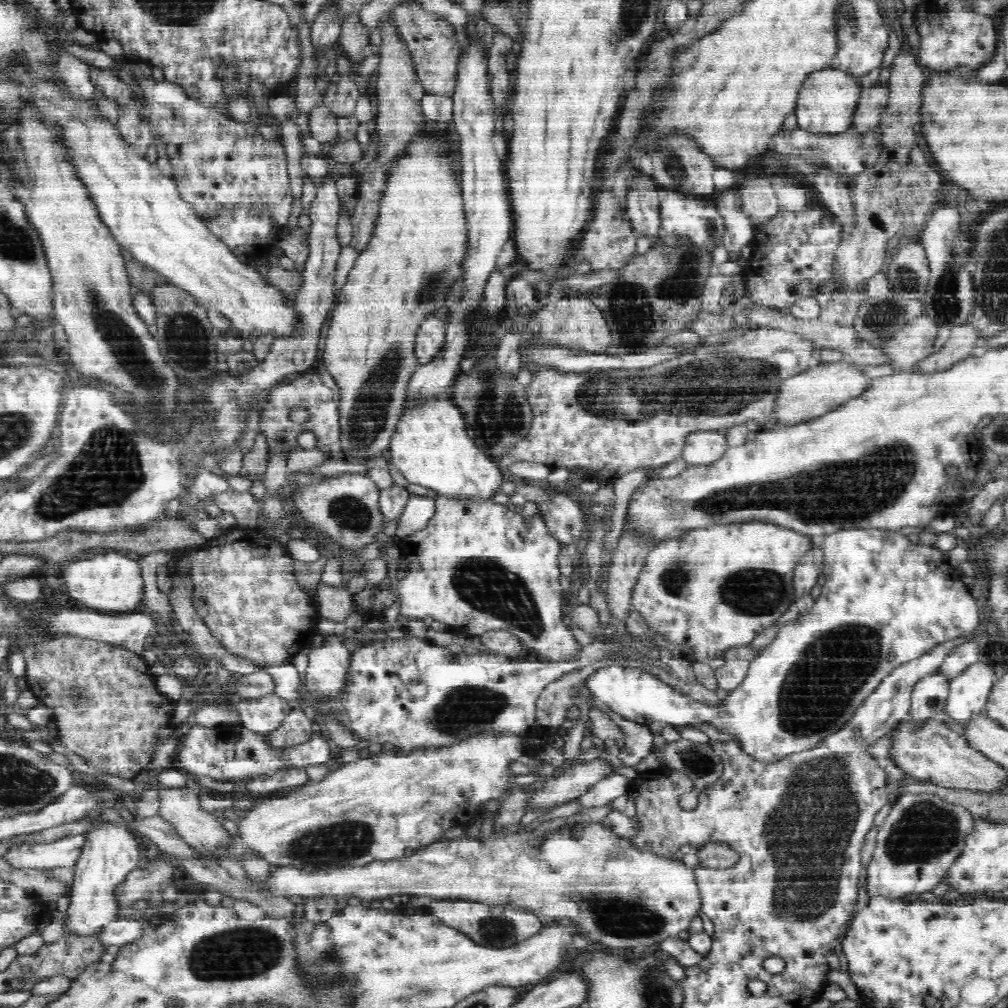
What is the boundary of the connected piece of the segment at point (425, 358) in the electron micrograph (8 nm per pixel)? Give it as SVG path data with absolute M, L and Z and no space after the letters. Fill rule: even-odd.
M442 313L428 314L419 324L415 337L415 355L419 364L426 364L438 354L445 336Z

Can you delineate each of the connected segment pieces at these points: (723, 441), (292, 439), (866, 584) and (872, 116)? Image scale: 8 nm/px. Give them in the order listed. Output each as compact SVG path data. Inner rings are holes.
M696 430L689 434L682 457L686 464L710 464L728 447L726 430Z
M313 370L302 374L302 376L296 376L294 380L288 380L288 382L282 380L280 383L272 386L272 398L268 398L264 402L264 406L262 406L260 428L258 428L258 433L266 438L267 464L273 456L282 455L282 457L287 458L290 453L302 449L298 445L298 436L305 431L314 434L316 437L314 449L318 449L320 453L326 455L326 458L341 456L338 406L339 392L326 386L320 375ZM298 405L307 407L310 410L309 419L302 424L293 423L289 419L290 408ZM278 434L285 434L287 441L284 441L282 444L276 443Z
M851 527L849 530L840 530L839 532L824 536L824 570L822 572L821 595L815 600L815 603L806 614L802 614L797 619L789 621L776 635L776 638L766 648L759 650L758 655L749 662L749 668L744 680L740 682L734 690L730 690L724 699L719 699L718 704L708 704L685 697L682 691L672 688L670 685L658 681L654 676L637 669L635 667L606 667L599 664L592 668L586 679L586 691L589 691L597 700L601 700L616 714L620 714L626 720L638 722L642 726L648 726L652 721L664 721L668 725L693 725L698 722L708 722L717 728L720 732L734 736L736 743L743 750L743 753L752 758L755 762L763 765L772 765L776 762L782 762L792 754L808 752L820 746L822 742L828 739L832 734L842 729L846 722L852 718L858 706L862 704L864 698L878 686L878 683L890 674L890 670L901 665L904 662L921 657L924 653L929 653L937 646L948 644L950 641L958 639L968 640L974 634L974 630L984 626L980 620L980 610L976 599L972 597L969 588L962 581L962 574L947 561L947 555L936 547L917 543L914 544L904 534L898 531L887 530L874 527Z
M889 81L861 88L861 97L856 109L853 126L858 132L874 129L880 122L881 114L889 105Z

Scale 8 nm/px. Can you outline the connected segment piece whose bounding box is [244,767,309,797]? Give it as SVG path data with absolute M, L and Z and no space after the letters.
M304 767L301 768L289 768L288 770L282 770L282 772L273 772L269 775L261 775L256 777L250 777L248 780L244 780L247 789L250 793L256 797L261 797L268 793L273 793L280 789L288 789L309 782Z

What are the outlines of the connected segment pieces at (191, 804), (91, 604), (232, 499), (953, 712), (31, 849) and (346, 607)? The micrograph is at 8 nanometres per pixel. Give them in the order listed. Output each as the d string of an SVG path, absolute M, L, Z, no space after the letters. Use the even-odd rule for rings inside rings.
M187 785L180 788L161 787L158 816L170 824L180 838L184 839L191 847L198 847L198 849L205 847L210 850L211 847L218 846L218 842L222 842L223 835L226 834L226 831L216 822L213 814L202 810L199 795Z
M99 549L87 553L86 558L79 556L66 561L66 568L59 577L64 580L66 594L84 606L102 612L126 612L134 610L143 594L141 565L137 558L125 551Z
M228 487L220 492L208 494L206 500L213 500L214 504L224 512L231 512L237 520L237 525L242 527L257 527L257 515L260 510L260 502L249 491L237 492Z
M978 661L948 684L948 694L943 710L950 720L968 726L969 722L983 714L988 692L996 675L988 663Z
M66 834L52 842L10 847L5 857L16 868L70 869L80 856L82 844L81 834Z
M319 583L315 595L321 618L346 623L352 617L351 593L343 587Z

